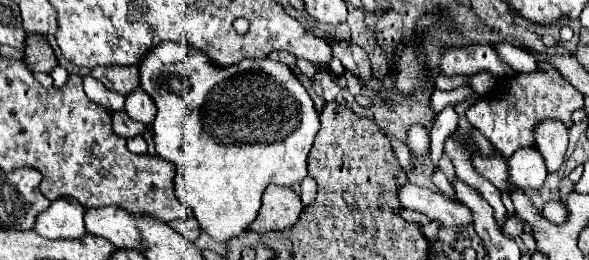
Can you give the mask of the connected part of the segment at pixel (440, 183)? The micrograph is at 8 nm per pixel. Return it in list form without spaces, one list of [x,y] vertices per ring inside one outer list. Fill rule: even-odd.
[[[433,168],[433,184],[435,184],[441,192],[445,192],[445,194],[449,194],[449,196],[455,194],[453,186],[449,184],[449,180],[447,180],[447,176],[441,172],[441,168]]]

